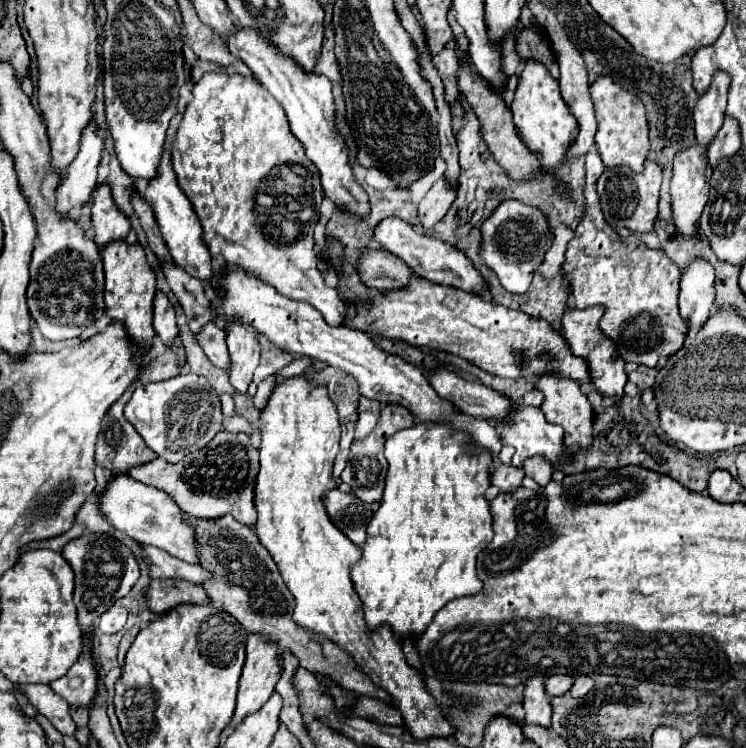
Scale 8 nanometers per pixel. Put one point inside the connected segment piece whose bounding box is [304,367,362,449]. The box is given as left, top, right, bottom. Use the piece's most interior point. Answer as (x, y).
(342, 387)

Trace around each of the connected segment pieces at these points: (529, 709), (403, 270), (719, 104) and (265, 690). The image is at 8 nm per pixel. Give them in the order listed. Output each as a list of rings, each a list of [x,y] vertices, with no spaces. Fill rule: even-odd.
[[[534,675],[526,681],[522,703],[526,709],[524,721],[530,721],[530,723],[542,725],[542,727],[550,727],[552,705],[550,705],[550,697],[544,691],[544,677],[542,675]]]
[[[374,249],[360,257],[358,269],[364,285],[382,293],[404,289],[410,283],[410,277],[414,275],[414,271],[410,271],[410,267],[390,251]]]
[[[718,71],[706,93],[698,97],[694,107],[694,125],[698,141],[710,143],[714,139],[714,133],[718,133],[718,129],[722,127],[728,87],[730,87],[730,77],[724,71]]]
[[[254,633],[248,635],[248,639],[246,639],[246,663],[244,663],[242,677],[240,677],[240,687],[238,687],[238,705],[236,705],[236,713],[232,717],[232,723],[230,723],[232,729],[236,725],[240,725],[246,715],[258,711],[272,697],[280,675],[282,675],[282,663],[280,663],[278,641],[276,639],[266,639],[262,635],[254,635]]]

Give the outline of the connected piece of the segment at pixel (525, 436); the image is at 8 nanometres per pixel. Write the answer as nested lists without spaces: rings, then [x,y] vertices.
[[[514,403],[514,407],[506,415],[506,419],[500,419],[500,423],[496,423],[496,429],[498,429],[502,445],[512,445],[516,449],[516,453],[512,457],[514,467],[522,467],[522,463],[528,457],[534,457],[534,455],[544,455],[554,467],[560,461],[562,463],[570,461],[570,457],[566,453],[566,447],[562,445],[562,427],[554,425],[554,423],[548,423],[544,413],[536,407],[526,407],[522,403]]]

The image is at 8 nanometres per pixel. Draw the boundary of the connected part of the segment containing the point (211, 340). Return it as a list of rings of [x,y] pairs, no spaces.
[[[212,323],[206,329],[202,329],[202,333],[198,335],[198,343],[216,367],[220,367],[222,371],[230,369],[230,357],[228,357],[230,353],[228,353],[228,347],[226,347],[226,331],[218,329]]]

